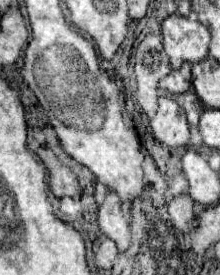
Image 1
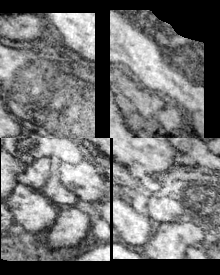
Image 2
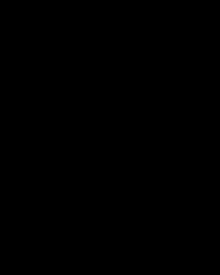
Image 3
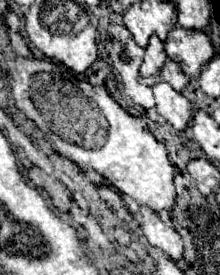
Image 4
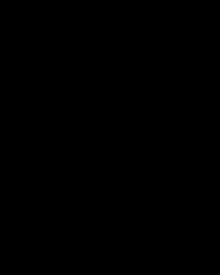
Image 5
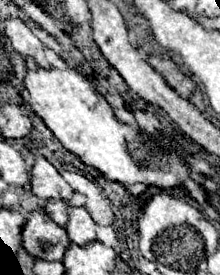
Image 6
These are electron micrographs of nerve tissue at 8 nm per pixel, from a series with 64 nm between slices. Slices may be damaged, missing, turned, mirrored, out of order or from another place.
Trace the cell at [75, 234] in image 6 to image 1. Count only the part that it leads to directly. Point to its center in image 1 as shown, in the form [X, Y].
[179, 81]

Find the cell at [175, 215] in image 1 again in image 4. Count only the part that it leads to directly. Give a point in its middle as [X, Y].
[208, 176]

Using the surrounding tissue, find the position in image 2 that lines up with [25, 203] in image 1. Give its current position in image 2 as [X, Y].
[177, 80]

